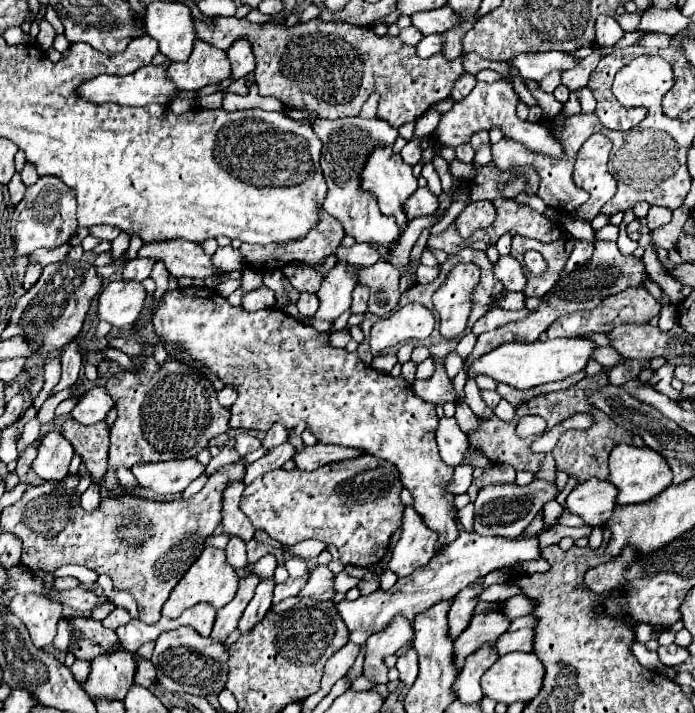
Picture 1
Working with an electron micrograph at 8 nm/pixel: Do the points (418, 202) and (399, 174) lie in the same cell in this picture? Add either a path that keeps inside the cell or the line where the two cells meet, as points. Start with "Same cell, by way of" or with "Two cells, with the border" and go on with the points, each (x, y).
Two cells, with the border (410, 222), (408, 220), (407, 214), (404, 212), (403, 206), (404, 202), (418, 189), (418, 187)

